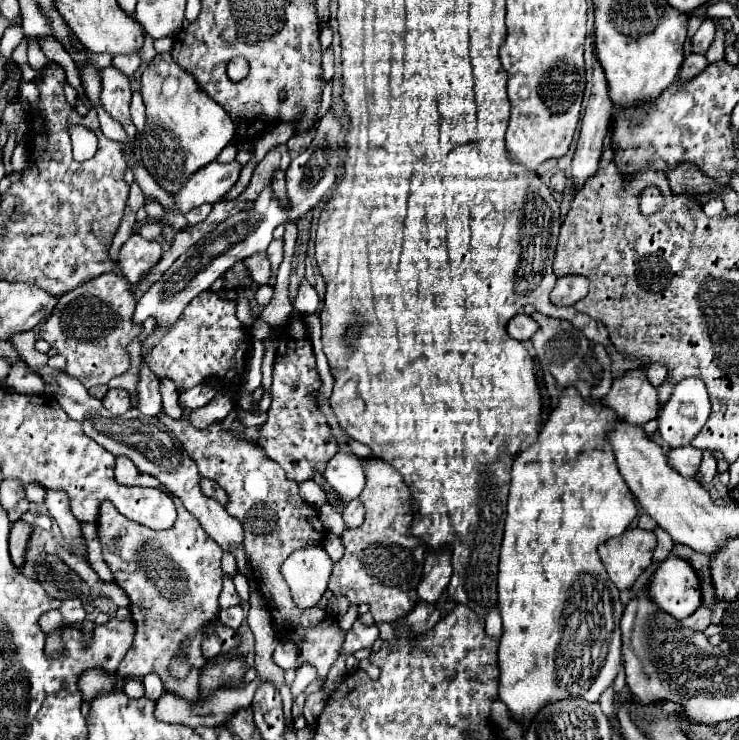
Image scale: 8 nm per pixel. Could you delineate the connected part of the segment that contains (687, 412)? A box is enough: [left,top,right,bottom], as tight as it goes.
[657,377,711,447]

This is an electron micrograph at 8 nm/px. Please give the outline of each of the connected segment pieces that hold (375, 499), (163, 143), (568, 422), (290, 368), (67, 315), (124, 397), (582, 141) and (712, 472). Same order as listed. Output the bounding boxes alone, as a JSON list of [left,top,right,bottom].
[[329,459,427,623],[139,53,235,195],[497,344,637,723],[251,317,339,483],[39,273,141,389],[101,389,131,415],[571,59,613,191],[697,451,717,483]]

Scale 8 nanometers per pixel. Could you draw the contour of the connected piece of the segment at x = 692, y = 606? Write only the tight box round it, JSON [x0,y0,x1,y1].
[651,555,701,621]

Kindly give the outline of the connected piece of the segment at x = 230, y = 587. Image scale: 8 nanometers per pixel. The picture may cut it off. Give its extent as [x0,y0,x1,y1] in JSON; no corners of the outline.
[219,577,239,609]

